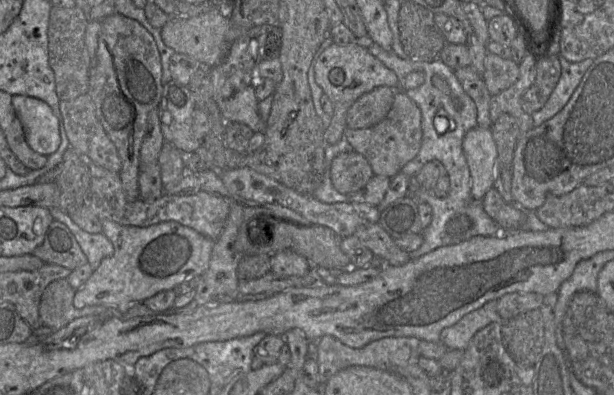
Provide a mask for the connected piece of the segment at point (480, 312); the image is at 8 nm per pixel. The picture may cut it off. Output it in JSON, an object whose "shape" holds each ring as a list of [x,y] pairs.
{"shape":[[[491,300],[464,315],[454,325],[444,328],[440,333],[440,342],[448,349],[464,350],[479,330],[493,322],[504,321],[496,310],[496,301]]]}

